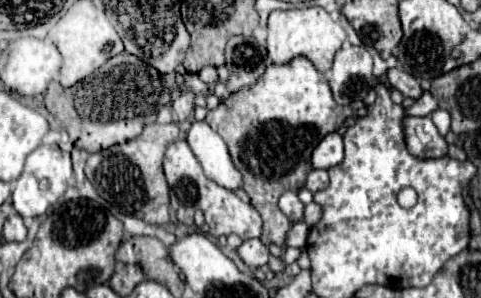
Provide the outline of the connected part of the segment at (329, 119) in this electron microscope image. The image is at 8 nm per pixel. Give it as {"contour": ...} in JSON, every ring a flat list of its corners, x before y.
{"contour":[[299,56,287,64,271,64,253,86,245,86,209,110,207,124,227,142,235,168,243,174,243,190,263,218,263,244,285,244,291,228,277,202,283,192,303,188,311,172,311,152,329,132,339,130,345,112,335,104,327,78]]}

